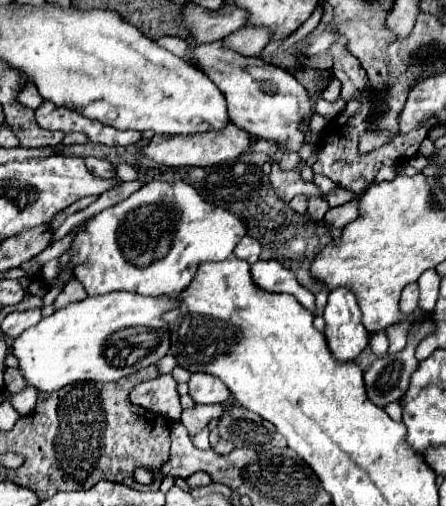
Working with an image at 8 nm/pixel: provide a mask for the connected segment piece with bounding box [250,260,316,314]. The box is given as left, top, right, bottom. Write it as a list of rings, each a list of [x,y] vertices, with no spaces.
[[[258,260],[256,264],[250,266],[250,272],[252,272],[252,280],[258,288],[262,288],[266,292],[292,294],[296,300],[302,302],[302,306],[306,306],[312,314],[316,314],[314,294],[308,292],[306,288],[302,288],[296,282],[294,274],[288,268],[284,268],[280,262],[276,262],[276,260],[270,260],[270,262]]]

